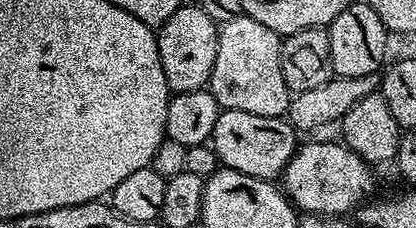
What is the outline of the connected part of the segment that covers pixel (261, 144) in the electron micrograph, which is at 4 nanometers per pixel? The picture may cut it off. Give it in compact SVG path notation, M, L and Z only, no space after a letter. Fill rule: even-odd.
M221 109L218 123L210 138L210 146L216 152L219 164L226 169L242 171L251 177L272 181L283 174L284 168L298 148L298 131L284 117L250 115L246 111Z

